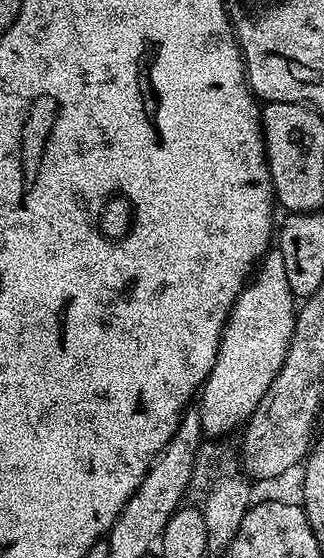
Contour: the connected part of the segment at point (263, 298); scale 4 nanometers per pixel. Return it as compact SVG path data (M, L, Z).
M278 247L269 248L264 254L255 273L252 274L238 299L232 304L228 321L224 325L224 334L220 337L218 355L210 375L204 380L202 392L198 397L198 412L204 428L205 438L224 437L241 428L251 417L252 412L262 403L262 399L270 391L270 383L282 371L282 363L288 354L290 339L296 326L297 298L292 296L290 283L286 279L286 262L282 259L282 251Z

